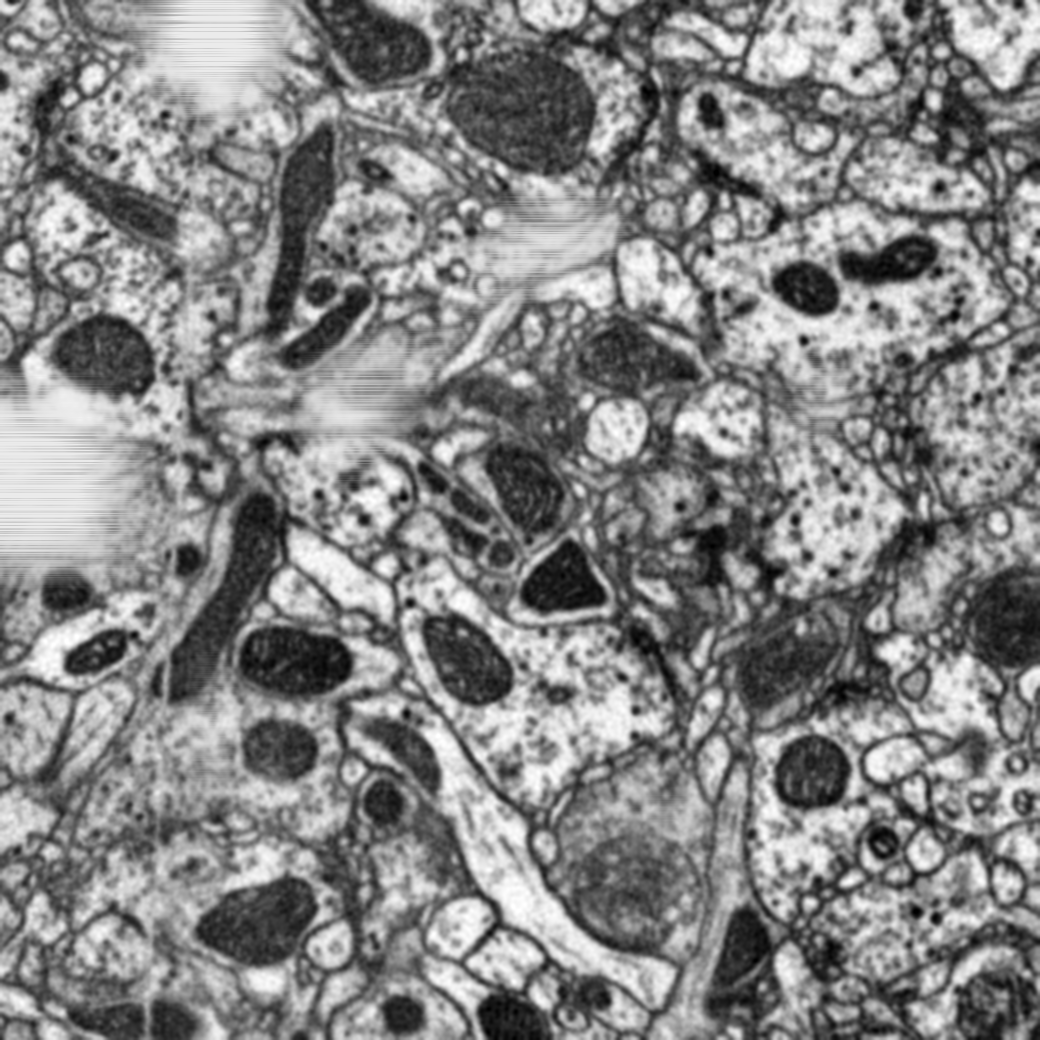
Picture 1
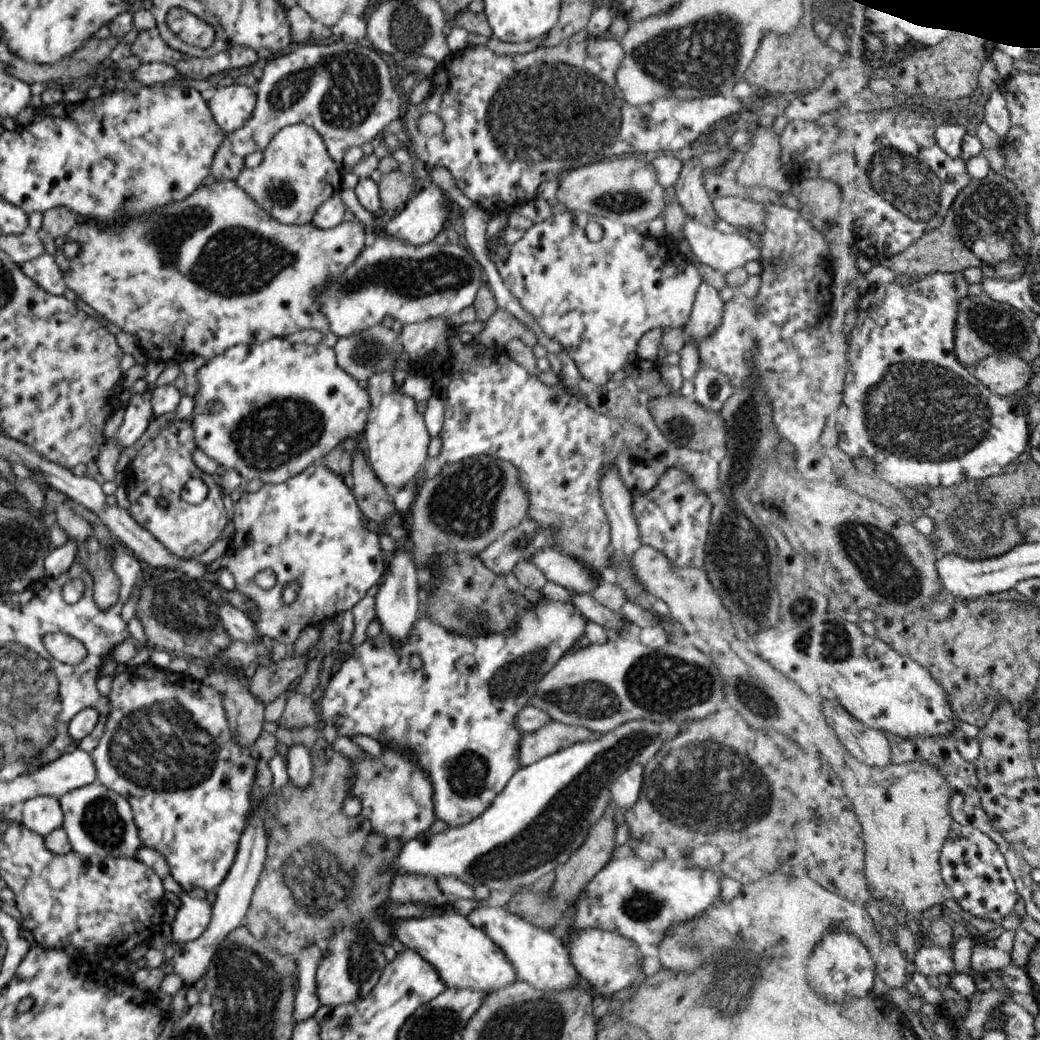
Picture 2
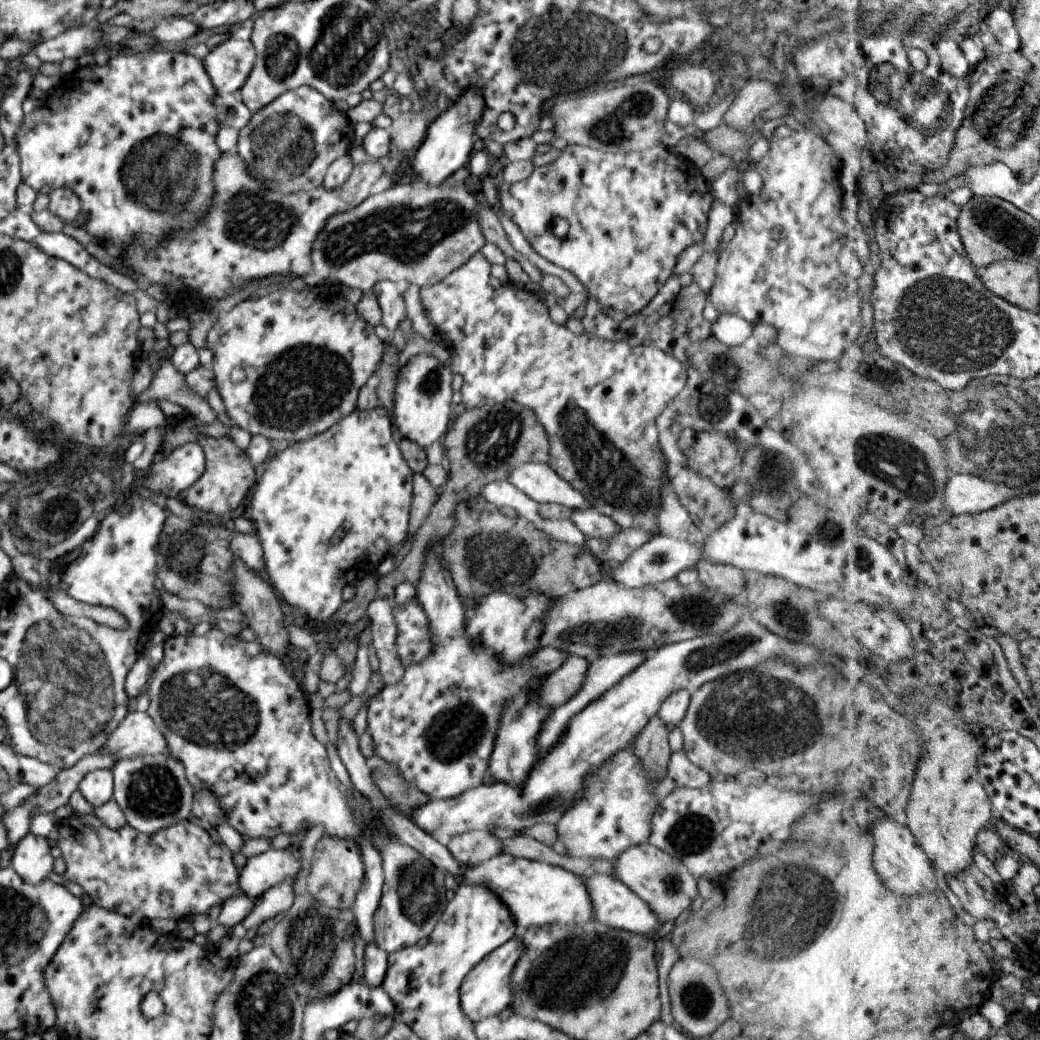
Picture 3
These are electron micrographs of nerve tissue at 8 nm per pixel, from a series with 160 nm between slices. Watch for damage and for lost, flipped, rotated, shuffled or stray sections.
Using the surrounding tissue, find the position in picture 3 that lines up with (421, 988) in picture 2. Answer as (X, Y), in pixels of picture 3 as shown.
(478, 932)

